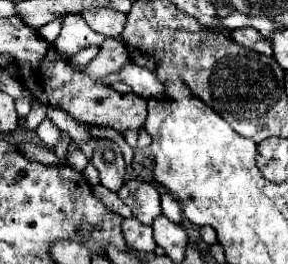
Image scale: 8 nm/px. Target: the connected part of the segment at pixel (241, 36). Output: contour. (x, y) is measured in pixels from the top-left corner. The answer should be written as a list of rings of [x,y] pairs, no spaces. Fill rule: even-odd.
[[[244,27],[244,29],[232,29],[228,31],[228,35],[242,47],[248,47],[256,53],[262,53],[262,55],[272,55],[270,51],[270,43],[266,43],[266,39],[252,27]]]

